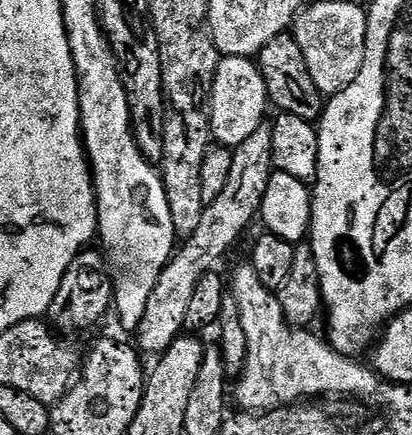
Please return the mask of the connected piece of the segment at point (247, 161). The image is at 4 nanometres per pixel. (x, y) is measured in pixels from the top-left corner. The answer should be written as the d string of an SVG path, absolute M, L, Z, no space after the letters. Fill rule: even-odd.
M265 123L246 139L246 143L235 146L232 158L234 167L230 171L230 180L226 183L222 195L214 199L214 203L206 206L202 215L202 223L198 223L198 231L187 238L177 248L168 266L160 273L158 283L146 303L146 315L142 315L142 323L137 327L134 341L145 354L159 355L181 336L185 328L186 311L190 311L190 299L194 299L194 291L204 276L217 268L216 264L236 245L236 240L247 231L260 216L262 201L274 172L272 157L272 128Z

